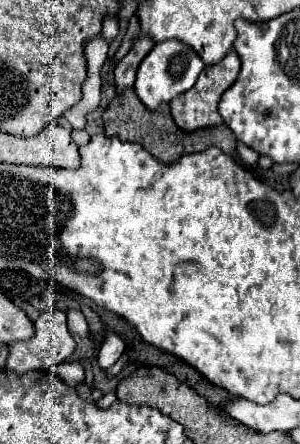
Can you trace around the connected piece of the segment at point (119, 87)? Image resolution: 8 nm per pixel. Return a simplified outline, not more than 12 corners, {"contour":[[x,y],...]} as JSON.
{"contour":[[139,38],[115,66],[115,90],[133,88],[141,60],[155,46]]}

